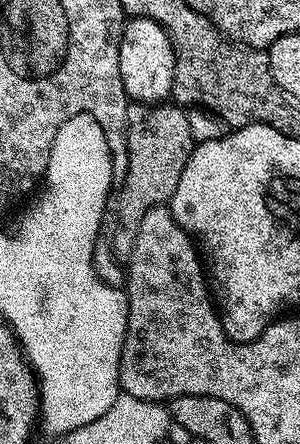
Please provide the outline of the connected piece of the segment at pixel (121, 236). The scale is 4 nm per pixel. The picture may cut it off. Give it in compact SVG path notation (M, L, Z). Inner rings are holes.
M130 102L126 105L126 153L128 154L128 170L120 182L122 188L118 192L118 201L113 201L114 233L110 236L109 251L113 252L115 260L129 261L136 234L140 230L140 218L148 214L148 210L165 205L172 198L176 185L180 182L180 174L184 174L184 166L188 166L188 158L194 152L196 145L192 138L192 130L188 130L186 112L173 102L160 104L139 104Z

